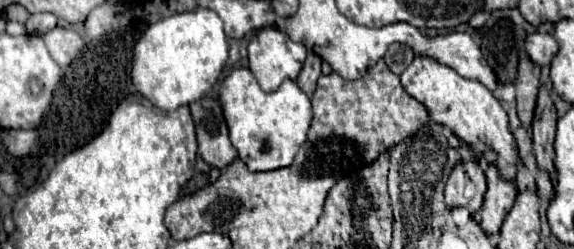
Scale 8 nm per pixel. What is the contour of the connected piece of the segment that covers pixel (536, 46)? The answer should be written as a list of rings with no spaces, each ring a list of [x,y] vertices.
[[[530,33],[524,37],[522,53],[526,53],[536,65],[550,65],[556,51],[558,43],[550,33]]]

